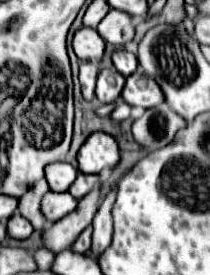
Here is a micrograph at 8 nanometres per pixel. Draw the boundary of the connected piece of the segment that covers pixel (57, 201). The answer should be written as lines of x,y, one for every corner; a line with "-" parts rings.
48,191
48,195
44,195
42,199
42,213
48,221
58,221
62,219
64,215
68,215
70,211
76,209
76,199
70,195
70,193
54,193
54,191

